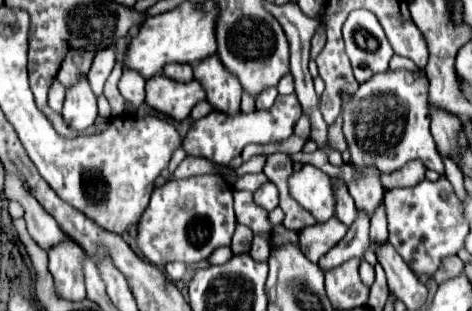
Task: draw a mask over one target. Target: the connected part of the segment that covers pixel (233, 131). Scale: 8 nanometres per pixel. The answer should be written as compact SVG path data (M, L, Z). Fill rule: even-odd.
M280 94L274 102L272 110L254 110L250 114L238 112L238 116L226 116L224 112L210 112L208 116L196 120L192 128L188 130L188 136L184 140L184 150L192 156L204 156L212 160L214 164L228 166L232 158L242 154L242 148L246 144L270 144L280 142L292 136L296 120L302 116L302 106L298 104L298 98L294 94Z

